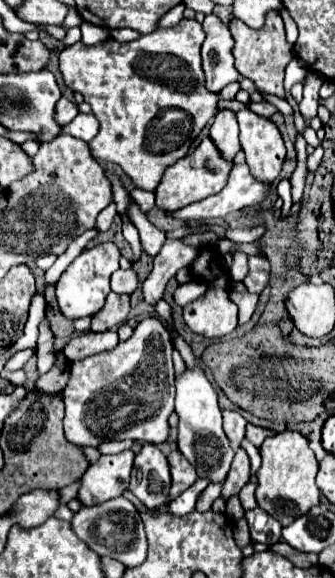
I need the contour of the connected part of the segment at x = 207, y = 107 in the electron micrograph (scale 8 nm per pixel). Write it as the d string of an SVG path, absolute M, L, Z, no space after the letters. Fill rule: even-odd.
M182 19L174 27L160 27L154 33L140 35L136 41L126 45L108 39L94 47L84 47L82 43L76 43L60 53L60 71L64 75L64 83L72 91L80 91L84 95L84 101L90 103L92 113L100 121L98 135L88 143L90 155L98 161L120 165L122 171L140 189L156 191L166 167L188 153L192 141L216 115L216 103L220 101L220 95L214 97L206 93L206 87L202 85L202 41L202 25L194 19Z

